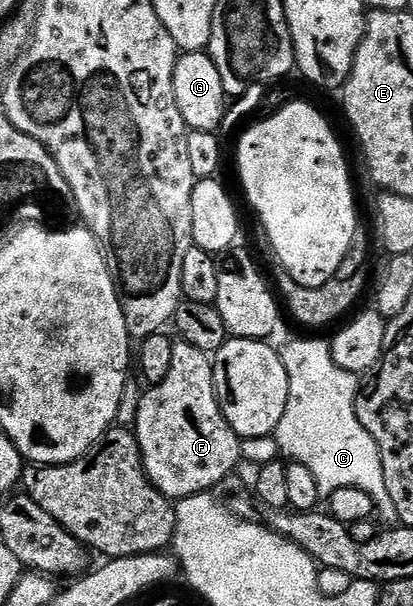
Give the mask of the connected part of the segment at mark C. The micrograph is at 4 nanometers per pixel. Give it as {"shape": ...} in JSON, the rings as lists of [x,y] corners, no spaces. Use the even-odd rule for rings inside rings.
{"shape":[[[300,338],[297,342],[288,342],[280,350],[280,359],[286,364],[286,376],[290,380],[286,413],[275,432],[283,457],[303,462],[312,472],[322,496],[331,496],[342,488],[361,490],[372,498],[381,523],[395,523],[396,509],[390,492],[386,492],[378,444],[362,428],[356,415],[357,375],[334,364],[331,345],[325,339],[323,342],[320,338]]]}

